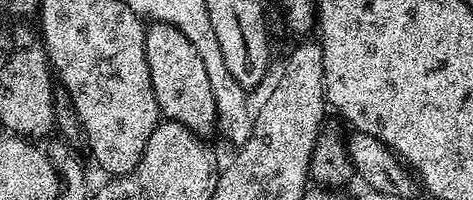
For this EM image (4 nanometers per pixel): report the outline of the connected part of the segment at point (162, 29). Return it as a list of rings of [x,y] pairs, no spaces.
[[[149,22],[145,31],[145,51],[147,52],[147,68],[151,72],[151,88],[155,88],[157,109],[170,122],[178,122],[188,128],[192,134],[209,136],[212,130],[218,129],[215,95],[211,92],[211,83],[207,80],[207,71],[203,68],[203,60],[199,60],[199,52],[191,45],[191,40],[179,32],[179,28],[171,28],[171,24]]]

